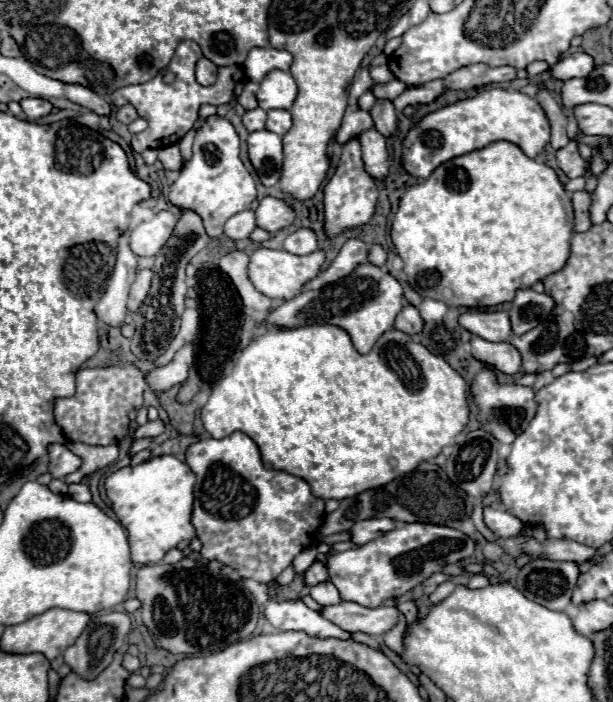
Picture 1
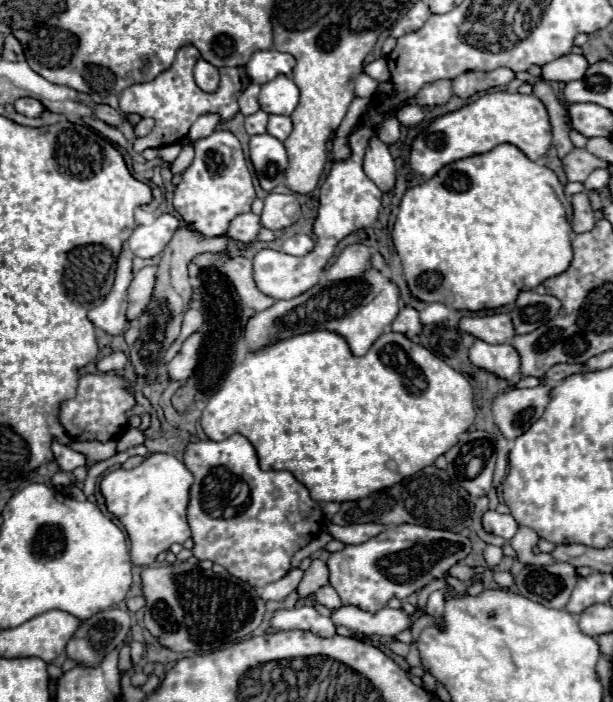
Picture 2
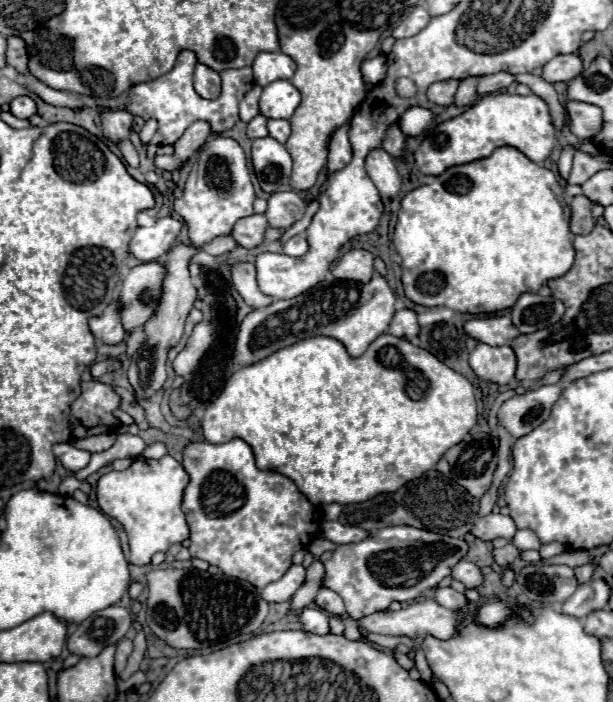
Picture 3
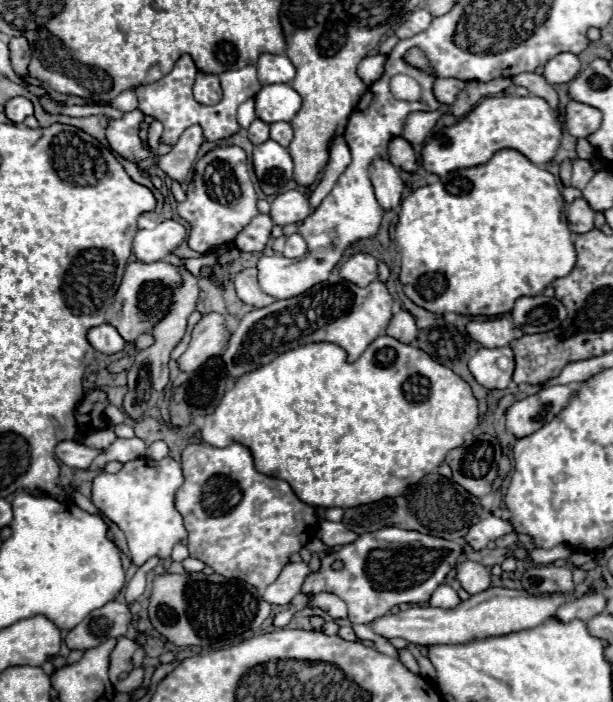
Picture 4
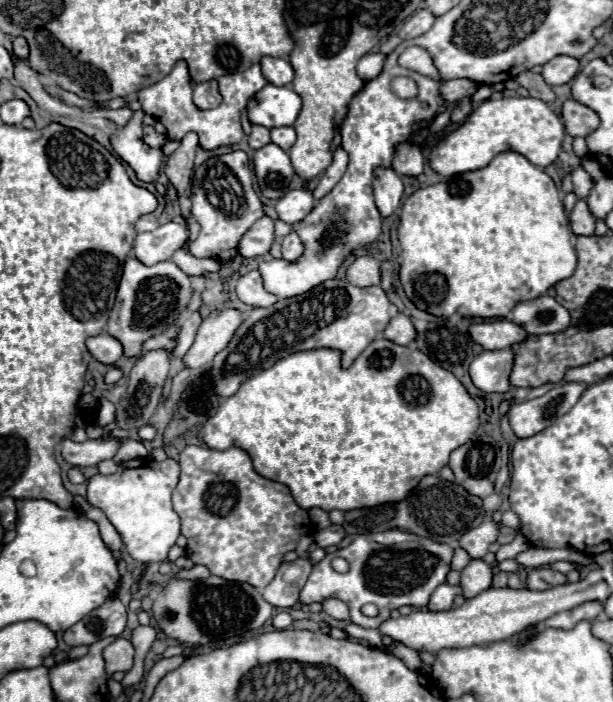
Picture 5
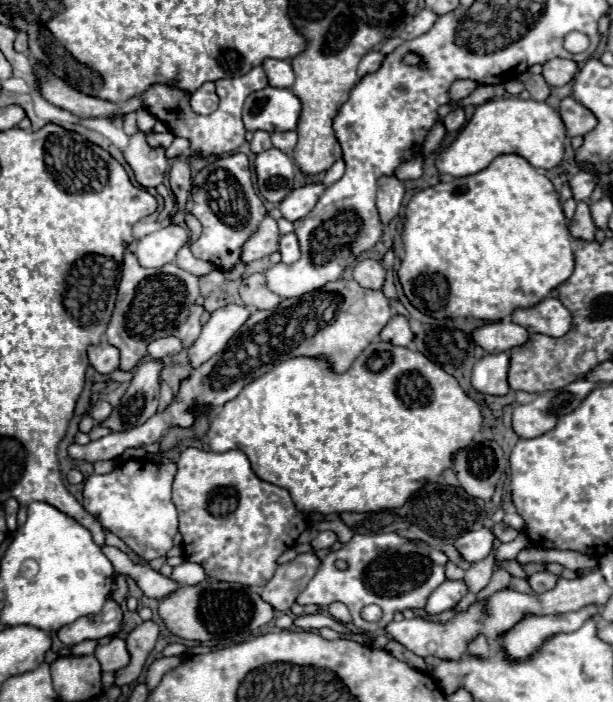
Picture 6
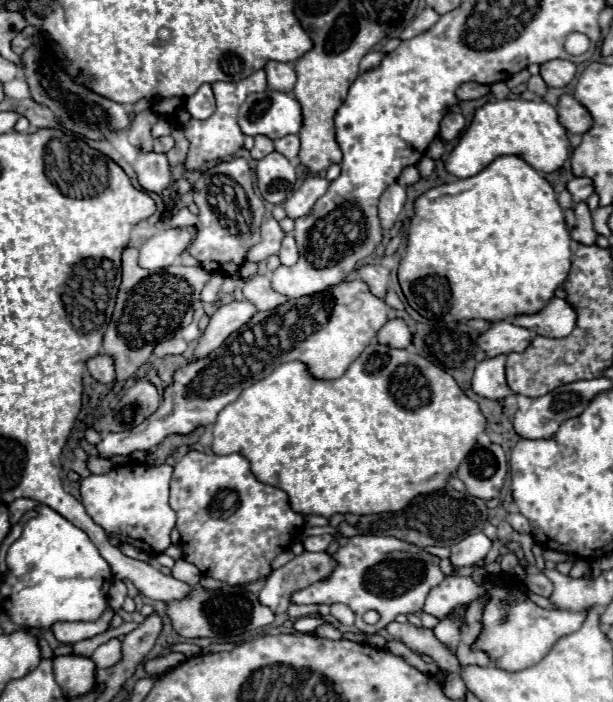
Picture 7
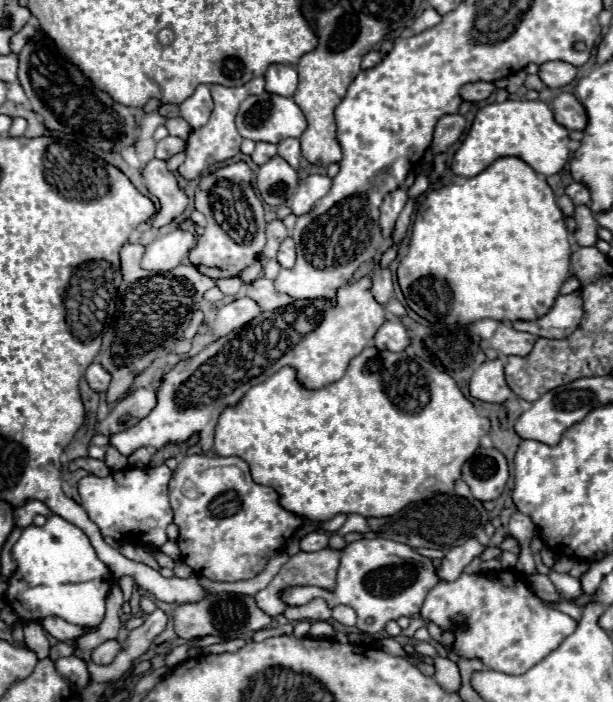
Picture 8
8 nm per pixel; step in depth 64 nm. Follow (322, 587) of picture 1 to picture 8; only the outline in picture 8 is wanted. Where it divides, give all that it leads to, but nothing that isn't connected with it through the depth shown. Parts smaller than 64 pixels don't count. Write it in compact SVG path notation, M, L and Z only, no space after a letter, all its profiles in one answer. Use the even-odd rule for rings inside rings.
M336 606L332 608L332 618L344 626L354 626L356 624L356 612L352 612L352 608L348 606Z

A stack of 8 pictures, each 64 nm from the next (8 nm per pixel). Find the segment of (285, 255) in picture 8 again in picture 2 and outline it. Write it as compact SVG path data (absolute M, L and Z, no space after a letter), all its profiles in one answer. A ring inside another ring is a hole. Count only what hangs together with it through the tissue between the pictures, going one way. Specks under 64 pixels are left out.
M294 234L290 238L284 240L284 252L292 254L292 256L304 256L314 248L314 240L306 234Z

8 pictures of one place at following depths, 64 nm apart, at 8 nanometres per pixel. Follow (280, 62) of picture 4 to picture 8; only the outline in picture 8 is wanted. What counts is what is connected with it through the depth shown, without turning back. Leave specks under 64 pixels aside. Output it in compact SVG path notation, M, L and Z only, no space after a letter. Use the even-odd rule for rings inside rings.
M272 64L266 74L266 90L278 96L294 96L298 88L298 72L294 66L284 66L284 64Z

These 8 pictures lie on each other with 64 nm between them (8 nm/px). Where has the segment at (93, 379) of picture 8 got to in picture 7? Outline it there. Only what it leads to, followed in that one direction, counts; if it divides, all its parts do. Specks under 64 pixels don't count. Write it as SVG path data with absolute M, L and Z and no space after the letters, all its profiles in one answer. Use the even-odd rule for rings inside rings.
M94 356L92 360L88 360L86 366L90 376L100 384L110 384L114 380L114 368L110 356Z

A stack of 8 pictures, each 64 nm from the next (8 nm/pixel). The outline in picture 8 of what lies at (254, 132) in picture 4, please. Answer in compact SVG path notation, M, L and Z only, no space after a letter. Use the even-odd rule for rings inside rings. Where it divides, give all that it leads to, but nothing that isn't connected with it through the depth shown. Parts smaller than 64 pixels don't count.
M256 144L254 152L252 152L252 162L258 164L258 166L262 166L262 164L266 164L270 158L274 158L276 154L278 154L278 150L276 150L274 144Z

